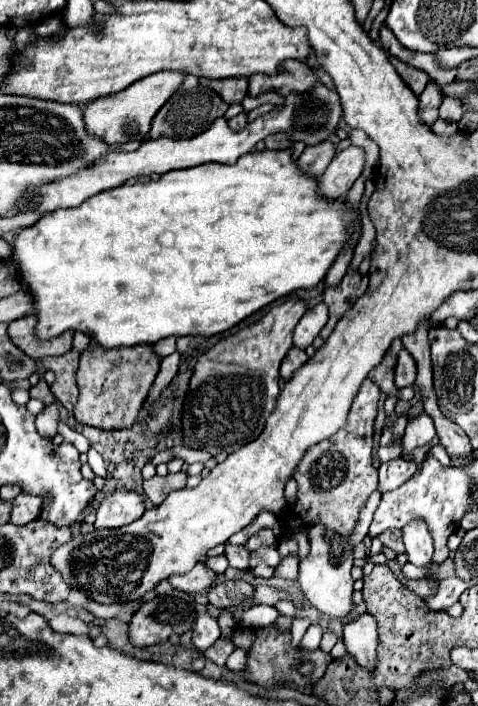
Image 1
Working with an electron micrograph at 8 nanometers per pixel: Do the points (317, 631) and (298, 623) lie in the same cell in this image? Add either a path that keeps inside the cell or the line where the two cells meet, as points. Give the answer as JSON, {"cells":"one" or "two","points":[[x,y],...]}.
{"cells":"two","points":[[300,647],[301,640],[303,639],[303,636],[305,636],[307,628],[309,628],[309,626],[313,624]]}

